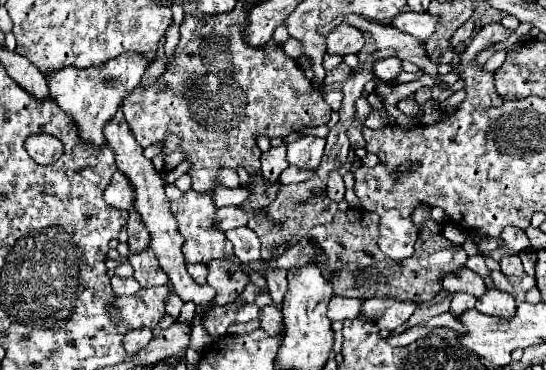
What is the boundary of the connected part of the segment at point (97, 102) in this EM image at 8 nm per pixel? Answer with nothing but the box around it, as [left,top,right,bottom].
[46,52,152,146]

